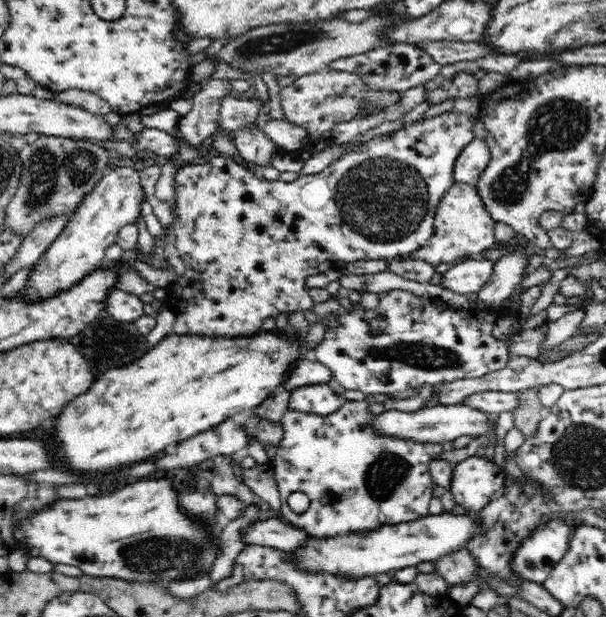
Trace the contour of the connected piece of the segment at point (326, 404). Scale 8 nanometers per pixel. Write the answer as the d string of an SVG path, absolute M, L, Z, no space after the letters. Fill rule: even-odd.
M328 384L304 385L290 391L289 410L326 416L336 412L346 399L334 393Z

